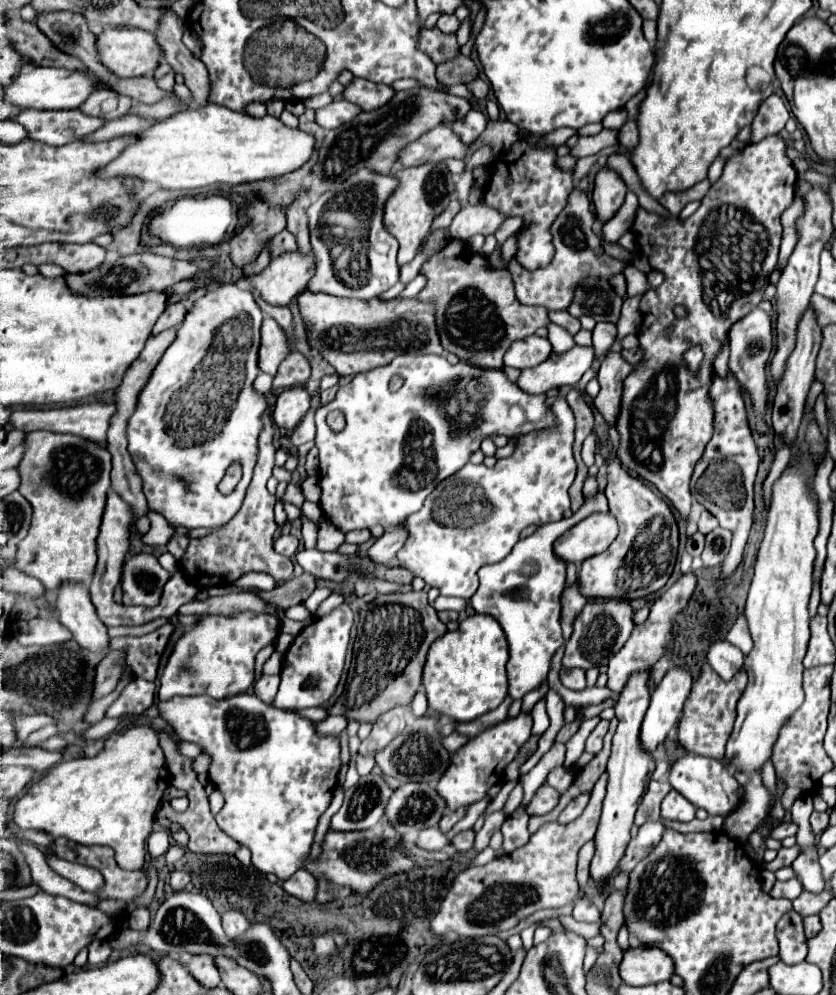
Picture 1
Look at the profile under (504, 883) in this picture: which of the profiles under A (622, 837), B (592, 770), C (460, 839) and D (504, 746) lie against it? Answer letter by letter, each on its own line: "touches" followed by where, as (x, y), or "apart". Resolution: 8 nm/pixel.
A: touches (601, 805)
B: touches (595, 784)
C: apart
D: apart

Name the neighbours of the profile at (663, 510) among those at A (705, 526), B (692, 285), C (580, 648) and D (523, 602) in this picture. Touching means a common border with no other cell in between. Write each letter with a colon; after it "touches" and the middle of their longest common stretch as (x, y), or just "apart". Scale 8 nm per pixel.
A: apart
B: touches (639, 478)
C: touches (608, 598)
D: touches (606, 500)

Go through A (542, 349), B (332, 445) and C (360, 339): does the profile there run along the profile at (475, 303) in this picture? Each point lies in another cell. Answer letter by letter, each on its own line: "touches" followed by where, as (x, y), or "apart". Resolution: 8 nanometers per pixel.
A: touches (511, 344)
B: touches (477, 366)
C: touches (434, 321)

